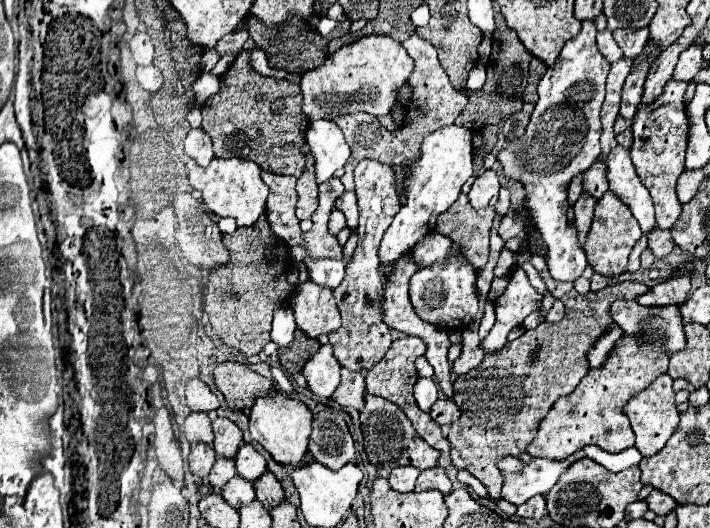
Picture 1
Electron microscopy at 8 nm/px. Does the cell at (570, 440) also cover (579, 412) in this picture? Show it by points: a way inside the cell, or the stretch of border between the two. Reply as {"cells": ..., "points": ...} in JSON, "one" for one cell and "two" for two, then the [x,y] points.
{"cells":"one","points":[[581,433],[581,421]]}

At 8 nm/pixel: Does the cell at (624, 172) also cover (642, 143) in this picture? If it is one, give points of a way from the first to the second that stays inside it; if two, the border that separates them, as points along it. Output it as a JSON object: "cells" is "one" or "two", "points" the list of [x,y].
{"cells":"two","points":[[630,149],[631,159],[637,170],[637,175],[641,178],[643,185],[649,190],[655,205],[656,227]]}

